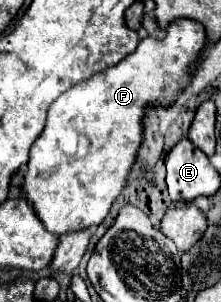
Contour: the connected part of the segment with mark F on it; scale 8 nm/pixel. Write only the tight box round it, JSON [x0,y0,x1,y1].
[22,18,204,236]

